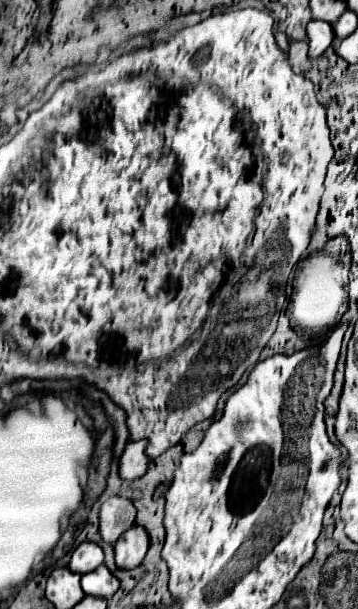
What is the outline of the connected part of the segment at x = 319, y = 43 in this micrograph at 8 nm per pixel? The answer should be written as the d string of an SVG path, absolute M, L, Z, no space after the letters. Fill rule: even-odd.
M309 21L307 23L307 39L309 39L309 59L319 57L333 43L333 27L325 21Z

